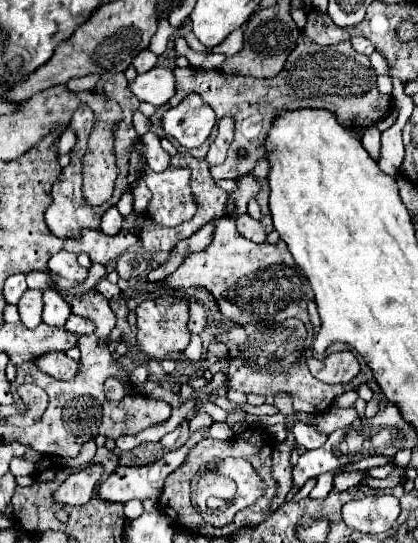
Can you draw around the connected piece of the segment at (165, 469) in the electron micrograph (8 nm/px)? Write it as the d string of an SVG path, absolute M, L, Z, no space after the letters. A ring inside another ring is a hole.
M214 422L207 430L200 430L195 432L190 439L178 450L172 450L168 452L166 456L162 456L158 462L150 464L150 466L118 466L116 472L112 472L98 488L98 498L104 500L104 502L120 502L120 504L126 504L130 500L146 500L146 498L152 498L152 500L158 500L160 494L162 494L162 484L164 484L164 478L174 472L178 466L182 466L190 454L190 448L201 441L204 436L207 438L213 438L217 440L229 440L234 436L232 429L226 422Z

